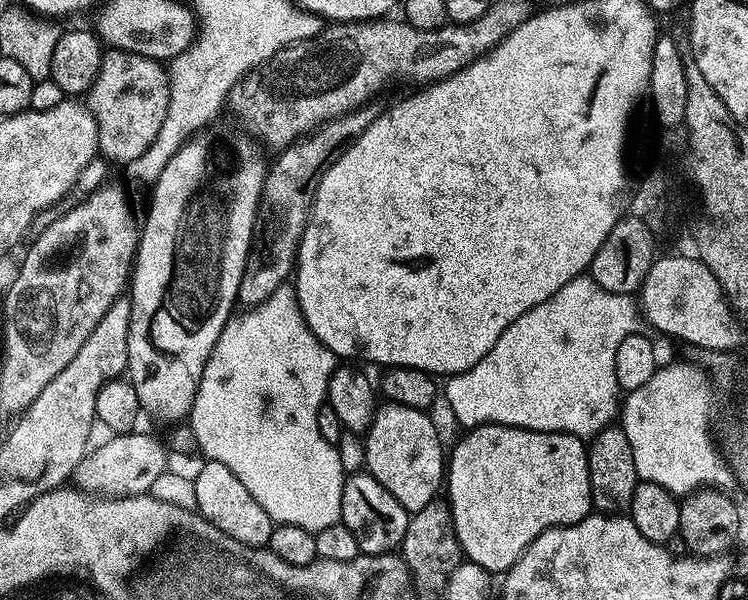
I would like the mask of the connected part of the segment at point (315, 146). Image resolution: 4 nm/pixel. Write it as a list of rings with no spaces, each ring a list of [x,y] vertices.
[[[365,106],[357,108],[355,112],[347,112],[345,116],[339,116],[337,120],[323,124],[321,128],[297,140],[296,143],[289,144],[277,155],[280,157],[273,162],[272,169],[269,167],[265,171],[256,231],[252,234],[252,249],[248,252],[246,266],[242,270],[242,282],[238,286],[236,295],[241,305],[261,304],[263,300],[270,298],[270,294],[274,294],[274,290],[285,287],[287,280],[284,279],[287,276],[289,279],[293,275],[296,255],[300,252],[302,234],[312,214],[312,203],[316,197],[318,182],[322,182],[322,174],[326,174],[326,170],[330,170],[330,166],[334,166],[334,162],[338,162],[338,158],[342,158],[342,154],[346,154],[348,147],[364,133],[366,126],[370,126],[370,122],[374,119],[374,112],[370,109],[371,107]]]

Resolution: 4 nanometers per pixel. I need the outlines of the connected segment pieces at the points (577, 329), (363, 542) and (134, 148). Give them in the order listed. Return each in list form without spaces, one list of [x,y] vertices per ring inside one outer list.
[[[591,275],[575,276],[573,280],[566,282],[566,286],[562,286],[562,290],[558,290],[558,294],[550,294],[550,298],[546,298],[546,302],[538,302],[538,306],[534,306],[534,310],[526,310],[526,314],[522,314],[522,318],[518,318],[510,326],[506,326],[502,338],[498,338],[498,342],[494,342],[494,346],[490,350],[490,354],[486,354],[486,358],[482,358],[470,370],[449,375],[447,377],[448,385],[445,388],[443,385],[442,388],[443,399],[444,396],[448,399],[449,410],[456,415],[457,422],[464,430],[474,428],[478,424],[505,424],[511,428],[529,428],[535,432],[565,432],[581,438],[597,436],[618,416],[618,401],[622,396],[618,378],[614,374],[614,358],[618,346],[622,342],[622,338],[643,333],[644,328],[646,328],[646,321],[641,313],[641,306],[631,295],[623,296],[614,294],[610,290],[602,290],[602,286],[598,286],[598,282],[594,282]]]
[[[367,470],[354,471],[342,486],[342,510],[340,523],[347,526],[350,534],[358,538],[358,546],[365,556],[380,556],[384,552],[396,552],[401,547],[410,513],[404,509]]]
[[[108,48],[86,93],[86,107],[96,123],[96,146],[99,155],[120,166],[134,162],[134,158],[146,154],[150,142],[158,138],[158,130],[162,130],[162,122],[168,116],[168,74],[165,65],[142,54],[134,54],[121,48]]]

